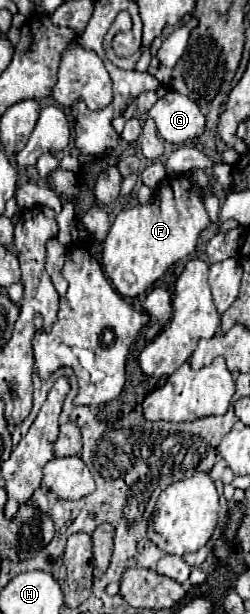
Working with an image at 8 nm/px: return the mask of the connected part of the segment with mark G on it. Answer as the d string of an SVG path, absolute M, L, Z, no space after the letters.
M168 90L148 112L148 116L156 122L160 136L174 144L186 144L204 134L206 118L200 108L188 98L174 90Z

